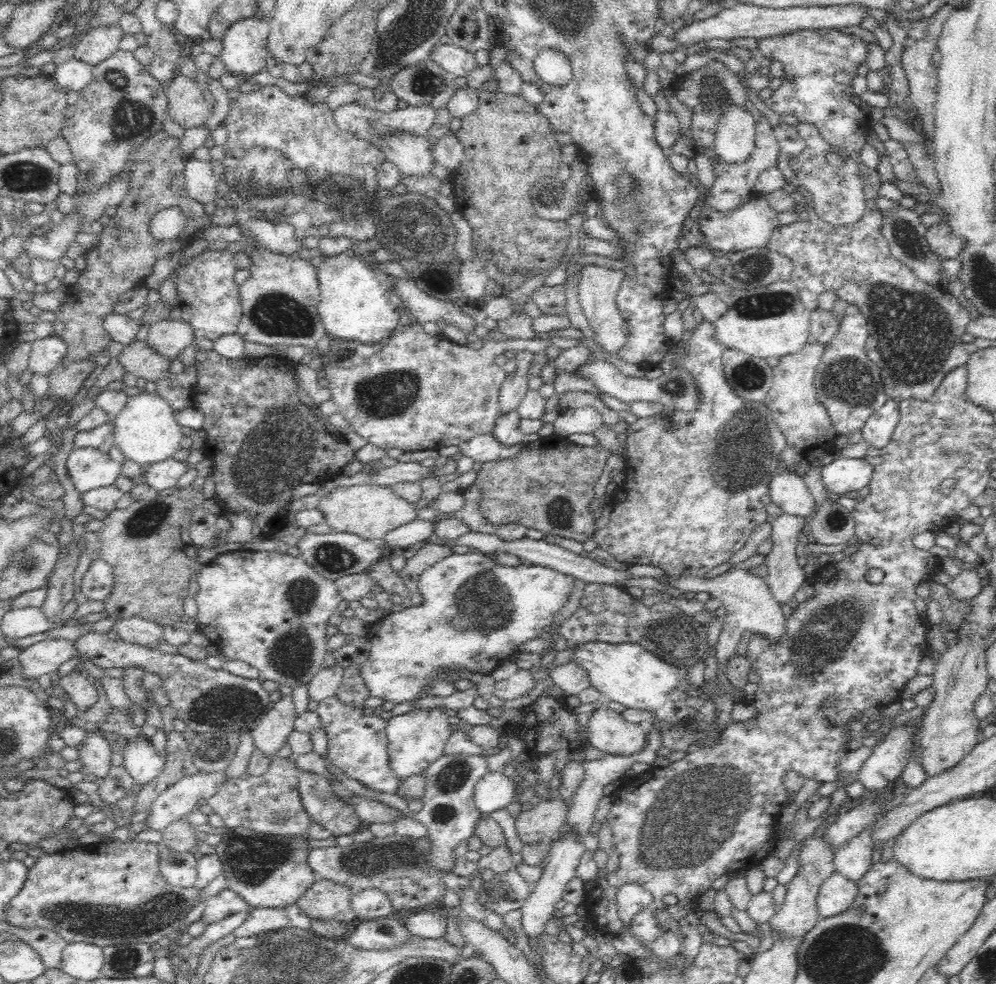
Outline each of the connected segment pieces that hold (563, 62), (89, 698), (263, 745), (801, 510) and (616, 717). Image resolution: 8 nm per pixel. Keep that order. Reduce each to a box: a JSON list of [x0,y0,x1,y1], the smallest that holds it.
[[533,51,571,85],[59,670,98,712],[249,696,296,760],[768,470,815,521],[586,703,650,757]]

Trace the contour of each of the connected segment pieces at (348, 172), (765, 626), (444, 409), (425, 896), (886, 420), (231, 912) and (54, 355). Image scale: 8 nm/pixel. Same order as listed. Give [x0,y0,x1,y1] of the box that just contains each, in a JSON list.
[[221,85,385,242],[667,568,784,704],[320,322,552,453],[308,833,456,915],[862,399,899,450],[200,888,250,926],[29,335,68,375]]

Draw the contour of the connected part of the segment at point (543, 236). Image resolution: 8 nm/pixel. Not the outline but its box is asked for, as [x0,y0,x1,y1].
[451,90,570,274]

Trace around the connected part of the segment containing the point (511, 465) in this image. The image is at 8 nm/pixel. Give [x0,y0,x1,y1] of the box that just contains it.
[475,434,611,545]

